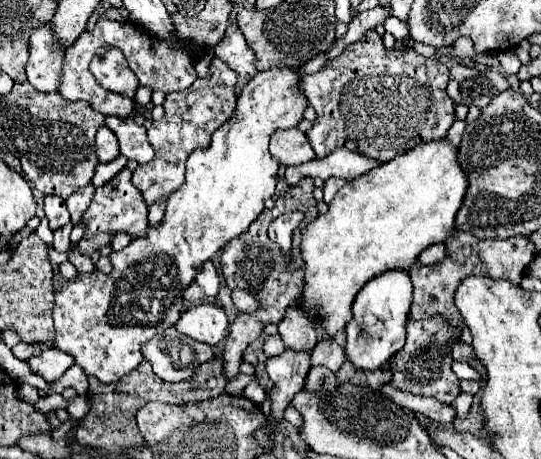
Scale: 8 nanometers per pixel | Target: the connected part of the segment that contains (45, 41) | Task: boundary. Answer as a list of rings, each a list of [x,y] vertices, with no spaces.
[[[50,22],[30,36],[30,60],[26,66],[28,82],[40,92],[56,92],[62,76],[64,52],[58,50]]]

